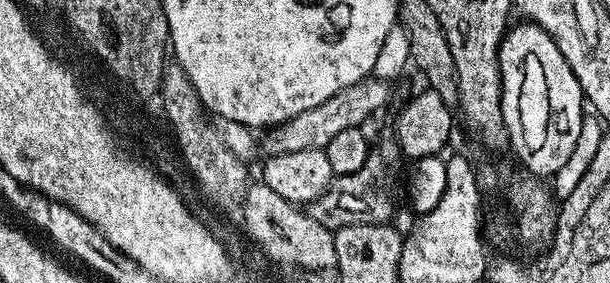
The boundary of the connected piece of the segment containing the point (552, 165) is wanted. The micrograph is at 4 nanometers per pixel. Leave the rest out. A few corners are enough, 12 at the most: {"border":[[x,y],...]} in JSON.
{"border":[[548,31],[498,49],[509,148],[546,179],[576,146],[584,98]]}

